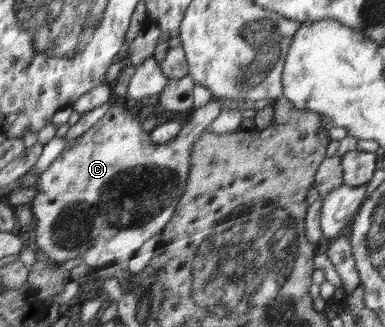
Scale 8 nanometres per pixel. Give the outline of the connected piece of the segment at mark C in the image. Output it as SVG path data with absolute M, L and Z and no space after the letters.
M212 97L203 107L194 110L193 115L187 123L182 125L180 132L167 143L156 143L151 136L148 136L146 132L142 132L140 128L140 122L136 120L136 116L132 116L124 106L112 104L111 107L106 111L106 114L96 123L92 128L89 128L83 135L78 136L74 140L67 143L67 148L64 149L58 158L50 164L50 167L40 175L37 182L36 195L32 201L31 208L36 216L36 246L37 251L41 253L44 259L52 263L63 264L70 258L76 258L76 256L82 256L82 264L91 266L104 266L104 264L110 264L114 262L114 256L116 256L116 262L122 263L122 260L130 260L134 256L134 252L142 246L148 240L152 238L156 232L161 232L162 228L165 228L170 222L170 218L174 215L174 210L184 194L184 188L188 184L188 174L190 174L190 153L192 143L206 130L212 121L222 112L220 108L220 99Z

